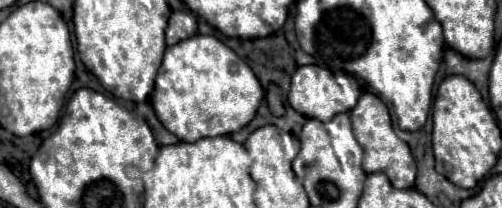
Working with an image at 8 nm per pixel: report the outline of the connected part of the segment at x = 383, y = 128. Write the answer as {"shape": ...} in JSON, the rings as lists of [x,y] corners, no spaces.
{"shape":[[[371,92],[361,94],[357,106],[349,112],[349,116],[351,116],[351,122],[353,122],[353,134],[359,142],[359,146],[363,148],[363,170],[367,174],[371,174],[371,172],[387,174],[395,188],[413,188],[415,174],[417,174],[415,160],[411,156],[409,146],[403,140],[399,140],[397,134],[393,132],[389,110],[381,102],[381,98],[377,98]]]}

